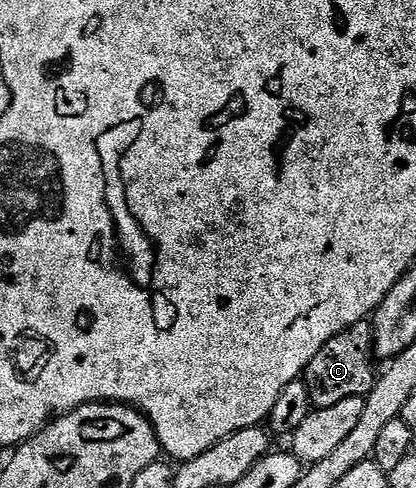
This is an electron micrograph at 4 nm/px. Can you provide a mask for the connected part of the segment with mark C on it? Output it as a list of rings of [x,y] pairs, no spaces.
[[[369,320],[356,323],[340,335],[328,339],[320,351],[316,351],[316,359],[308,363],[304,380],[308,387],[308,395],[313,408],[332,407],[332,403],[341,403],[349,397],[367,397],[376,380],[376,358],[374,356],[374,327]]]

